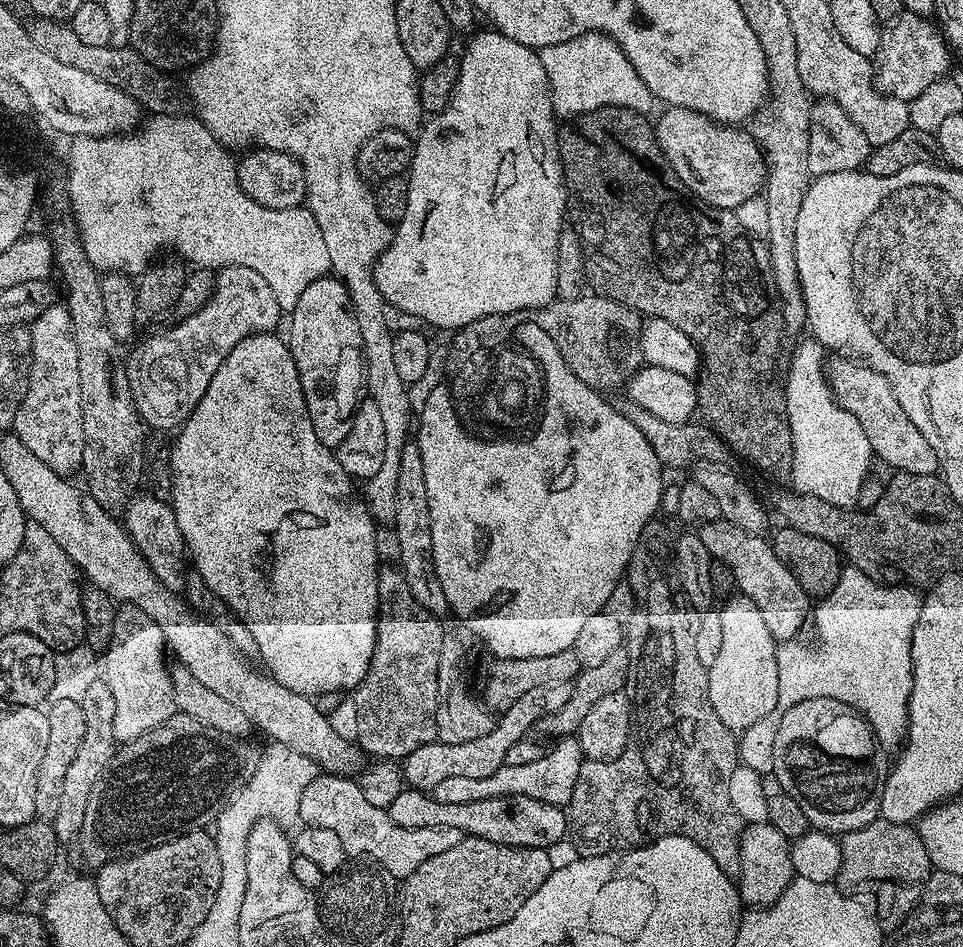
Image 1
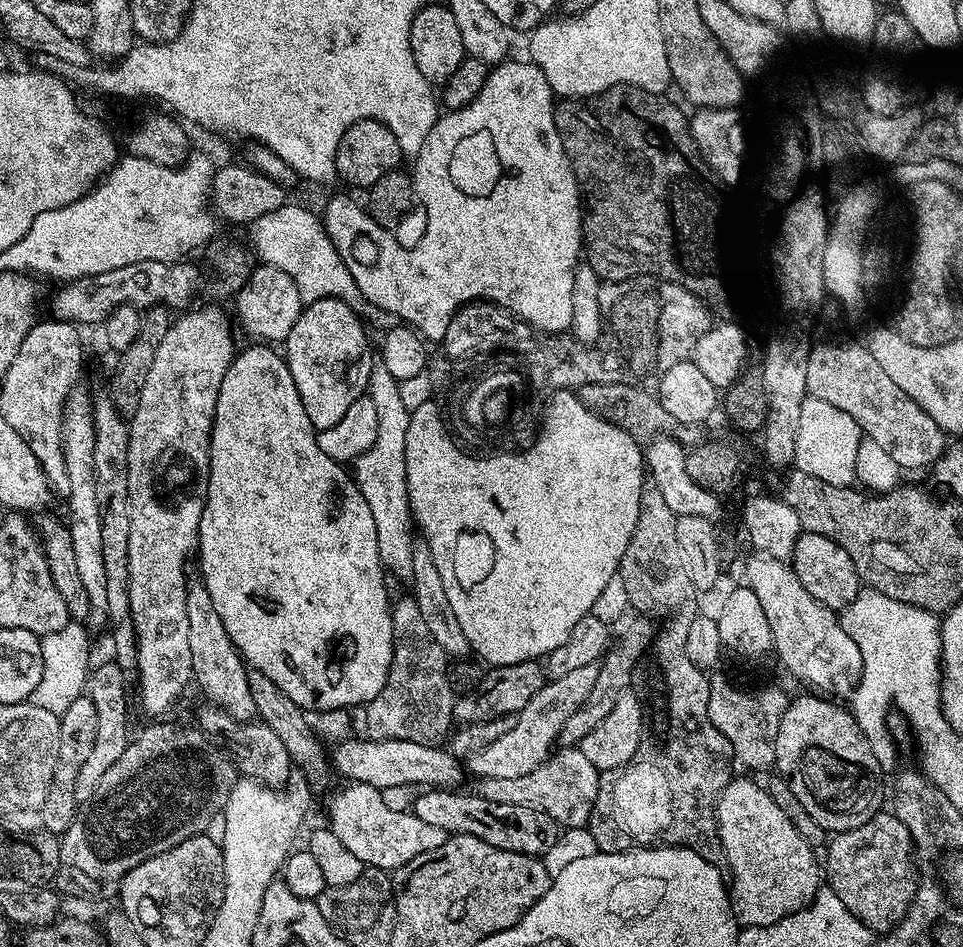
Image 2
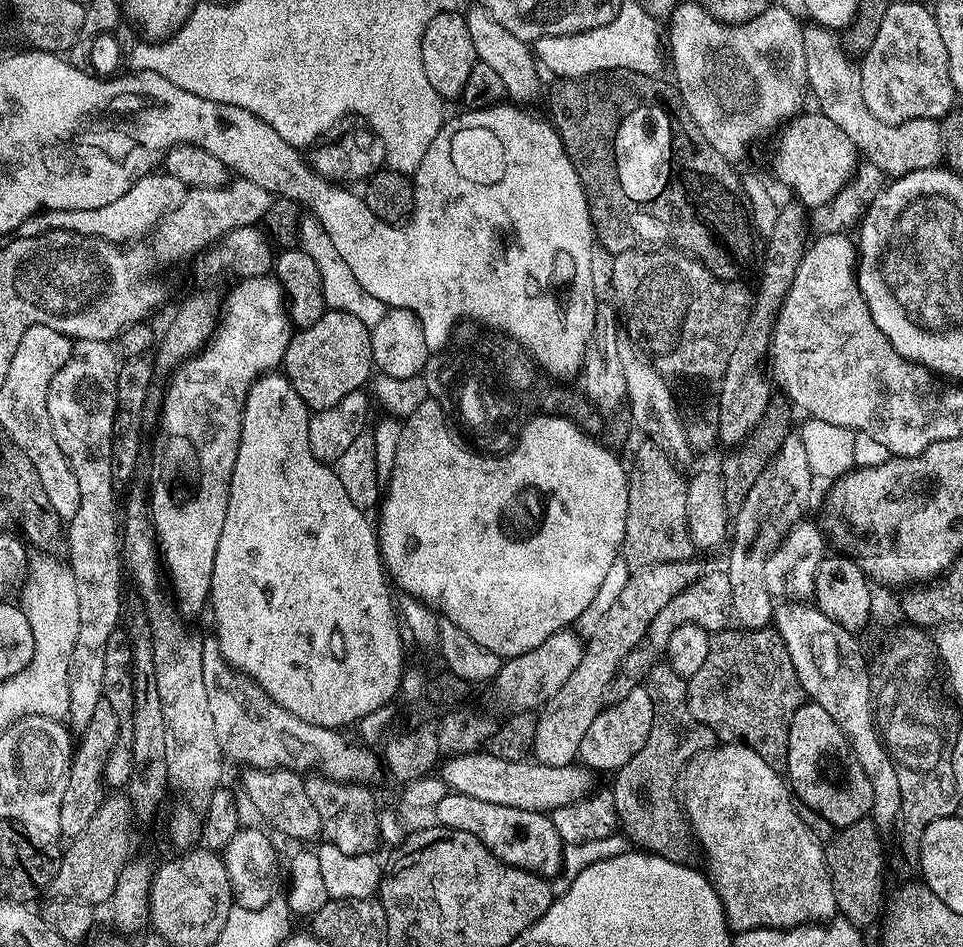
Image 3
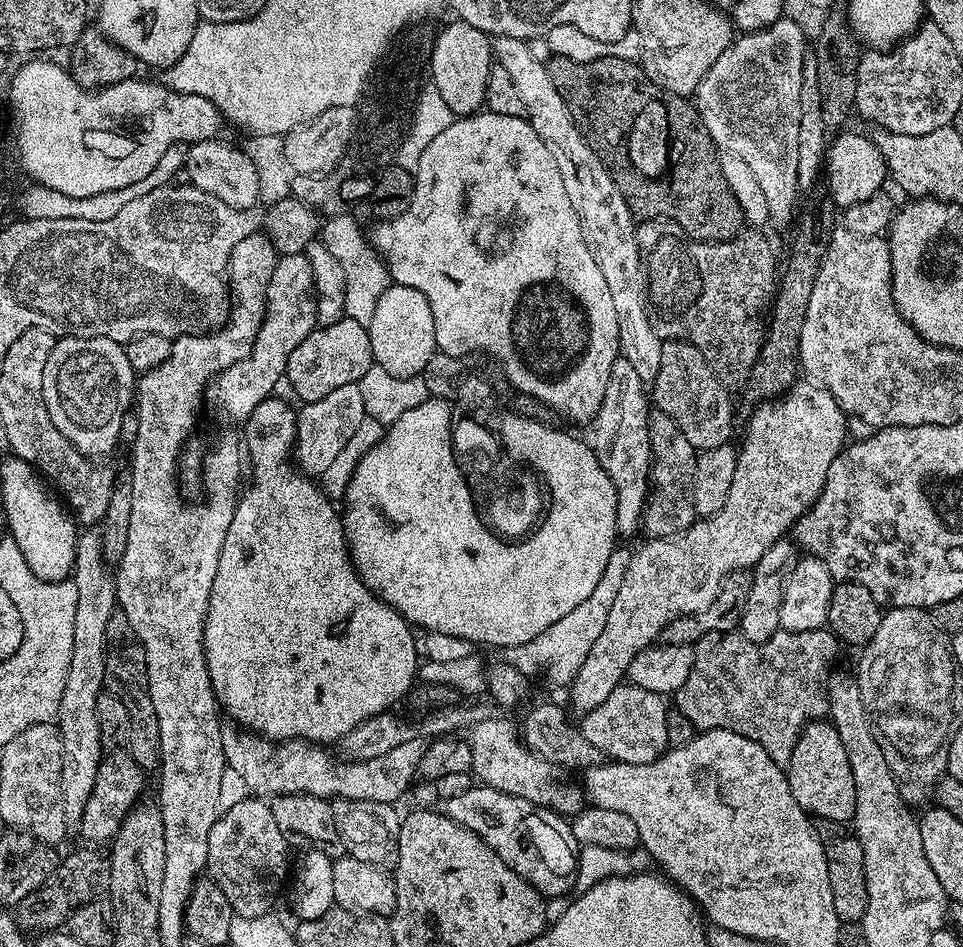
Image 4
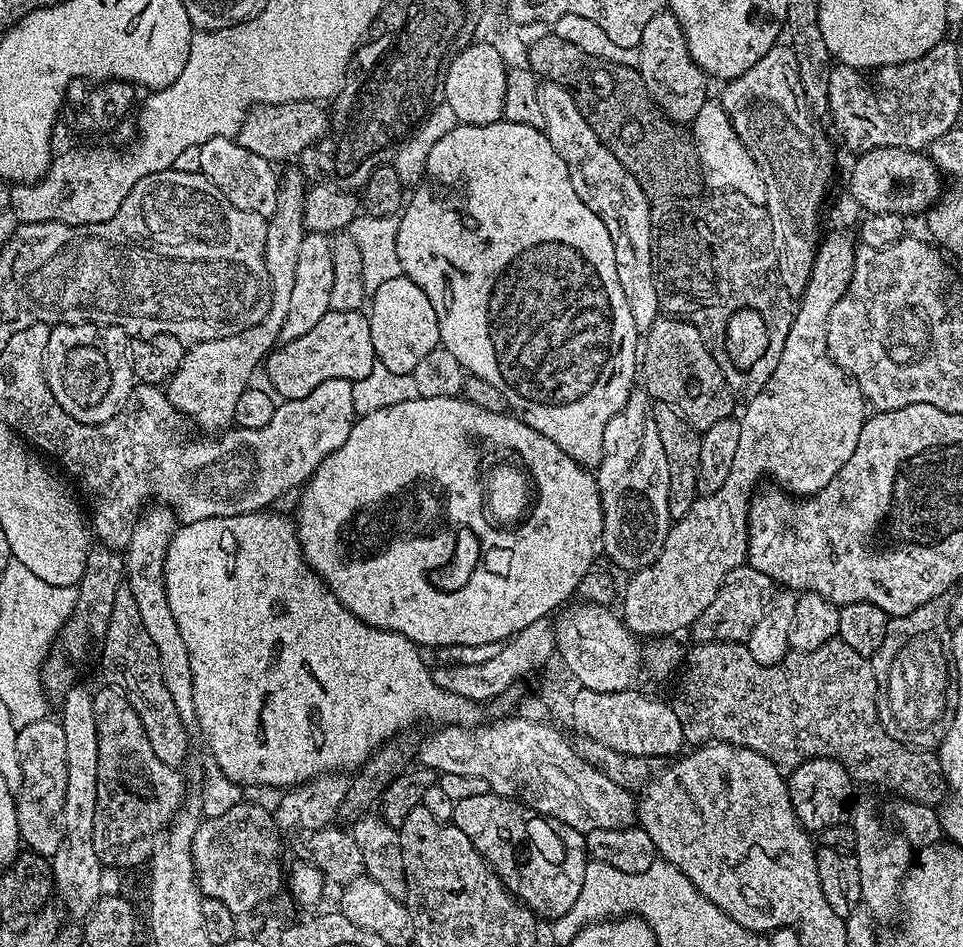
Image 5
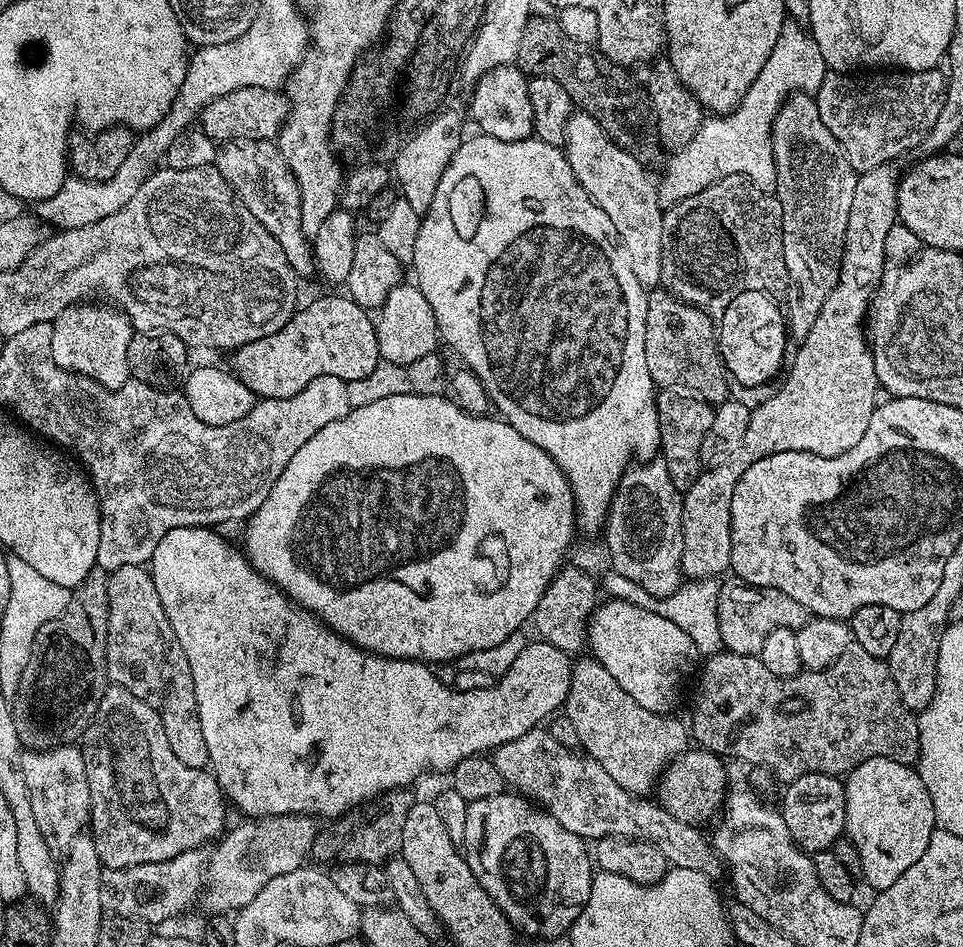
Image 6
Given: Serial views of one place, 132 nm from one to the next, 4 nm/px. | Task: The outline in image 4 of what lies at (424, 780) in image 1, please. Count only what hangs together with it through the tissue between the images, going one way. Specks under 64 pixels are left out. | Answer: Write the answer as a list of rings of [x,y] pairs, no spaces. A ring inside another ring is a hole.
[[[797,382],[779,398],[761,403],[754,408],[752,416],[746,421],[746,427],[748,427],[748,429],[744,432],[744,445],[739,445],[736,453],[734,482],[730,482],[730,494],[726,498],[726,506],[722,506],[722,510],[718,510],[718,514],[697,519],[696,523],[691,524],[681,535],[667,536],[661,540],[645,539],[643,541],[645,544],[642,545],[640,549],[635,549],[635,551],[631,553],[629,566],[626,569],[626,576],[622,581],[618,596],[610,609],[610,614],[607,615],[606,626],[603,627],[602,634],[595,639],[595,643],[591,647],[590,652],[586,655],[585,662],[583,662],[581,669],[577,672],[577,676],[574,677],[571,682],[572,704],[577,708],[577,713],[583,714],[589,712],[590,710],[594,710],[594,706],[606,702],[607,696],[610,695],[618,685],[625,683],[630,662],[634,662],[634,658],[641,650],[653,647],[653,645],[661,639],[660,631],[662,631],[667,624],[675,625],[683,616],[693,616],[696,612],[706,611],[706,609],[715,602],[717,596],[720,595],[723,581],[729,579],[733,574],[740,574],[745,570],[755,569],[757,562],[762,558],[762,554],[766,554],[769,546],[781,539],[781,537],[785,535],[784,531],[786,531],[787,528],[789,531],[820,496],[820,491],[824,489],[824,483],[826,482],[826,474],[830,474],[830,462],[834,462],[834,458],[838,458],[838,454],[845,448],[846,441],[849,439],[847,436],[848,423],[850,423],[850,420],[838,406],[835,398],[833,398],[825,388],[820,387],[820,385],[815,382],[804,383],[808,384]]]

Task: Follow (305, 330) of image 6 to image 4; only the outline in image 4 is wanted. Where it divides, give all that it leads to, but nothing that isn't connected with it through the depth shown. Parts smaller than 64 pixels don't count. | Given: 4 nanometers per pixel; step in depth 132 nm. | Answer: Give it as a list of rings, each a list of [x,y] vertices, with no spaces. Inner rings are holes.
[[[345,318],[333,324],[317,326],[296,347],[294,354],[290,354],[286,384],[292,387],[293,394],[300,402],[318,402],[326,398],[326,394],[338,390],[338,386],[359,384],[362,374],[370,370],[372,363],[374,361],[367,327]]]

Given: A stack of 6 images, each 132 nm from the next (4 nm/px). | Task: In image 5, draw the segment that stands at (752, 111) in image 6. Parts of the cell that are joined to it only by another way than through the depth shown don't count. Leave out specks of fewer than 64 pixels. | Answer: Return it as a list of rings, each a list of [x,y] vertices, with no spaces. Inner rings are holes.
[[[719,102],[704,104],[702,110],[698,110],[698,114],[692,119],[690,131],[698,150],[700,170],[708,188],[744,194],[746,198],[750,198],[750,202],[763,204],[766,198],[766,182],[762,178],[759,166],[746,150],[742,138],[738,138],[723,106]]]

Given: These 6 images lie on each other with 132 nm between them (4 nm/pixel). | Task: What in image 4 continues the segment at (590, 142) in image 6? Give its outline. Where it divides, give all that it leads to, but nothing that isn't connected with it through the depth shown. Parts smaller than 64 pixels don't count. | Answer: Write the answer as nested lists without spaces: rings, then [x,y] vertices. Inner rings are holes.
[[[509,36],[495,37],[492,40],[492,55],[495,63],[500,64],[502,70],[507,70],[510,73],[510,78],[514,78],[514,86],[522,98],[524,116],[530,118],[532,129],[538,134],[538,138],[542,138],[542,142],[546,142],[550,154],[554,154],[554,162],[558,162],[558,170],[562,170],[562,182],[566,185],[566,194],[570,194],[570,202],[580,216],[584,237],[588,247],[592,250],[592,256],[602,270],[602,278],[606,278],[606,286],[610,289],[610,298],[614,301],[614,312],[618,317],[621,355],[623,359],[630,362],[630,366],[646,384],[651,383],[658,374],[664,342],[652,323],[652,316],[644,311],[648,304],[646,272],[642,267],[640,244],[636,241],[635,222],[637,223],[637,221],[634,219],[632,207],[628,205],[628,199],[614,182],[607,166],[600,161],[599,154],[584,141],[584,135],[581,134],[580,128],[574,122],[562,94],[558,94],[558,86],[554,86],[554,82],[550,82],[547,63],[544,64],[533,59],[527,49],[527,41]]]

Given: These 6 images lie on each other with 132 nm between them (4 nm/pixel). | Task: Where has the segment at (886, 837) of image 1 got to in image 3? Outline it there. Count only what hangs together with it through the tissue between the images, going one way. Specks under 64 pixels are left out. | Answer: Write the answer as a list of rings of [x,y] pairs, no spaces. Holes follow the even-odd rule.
[[[865,818],[839,829],[824,849],[830,882],[834,886],[837,913],[858,929],[879,921],[880,903],[884,900],[884,860],[880,857],[880,840],[871,819]]]

